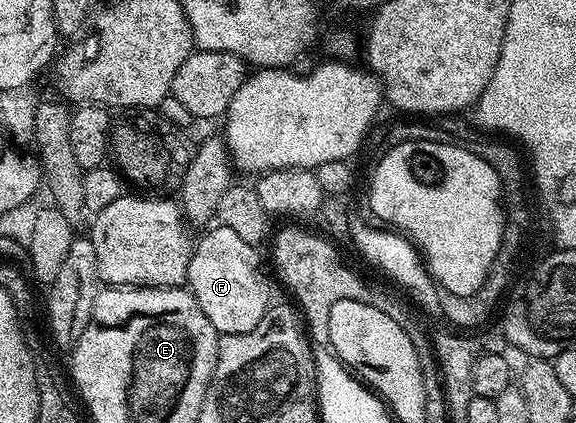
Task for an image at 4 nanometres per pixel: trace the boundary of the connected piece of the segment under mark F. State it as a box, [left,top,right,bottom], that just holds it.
[186,223,271,335]

